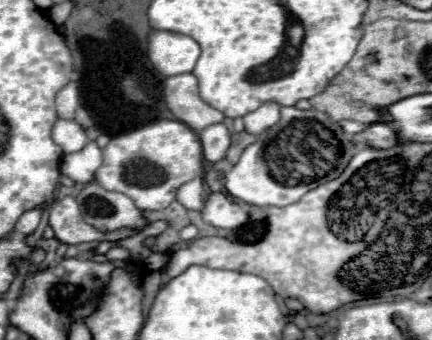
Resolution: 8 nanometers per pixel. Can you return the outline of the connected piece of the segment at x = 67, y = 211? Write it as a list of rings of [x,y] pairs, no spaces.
[[[64,196],[58,202],[50,204],[48,224],[54,230],[54,238],[62,244],[80,244],[80,242],[118,242],[138,234],[140,230],[134,228],[118,228],[112,232],[102,232],[84,222],[82,212],[72,196]]]

